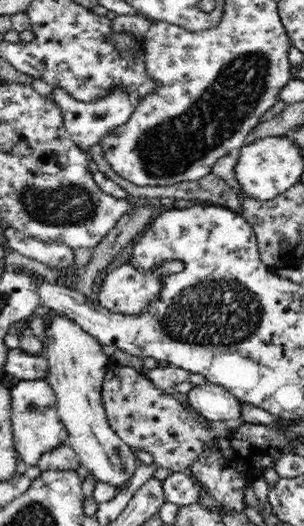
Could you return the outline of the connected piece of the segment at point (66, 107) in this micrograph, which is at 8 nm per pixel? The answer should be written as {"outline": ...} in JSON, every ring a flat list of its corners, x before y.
{"outline":[[114,85,105,95,92,101,77,100,76,97,70,96,61,88,54,88,51,96,56,105,62,109,64,127,70,138,86,153,106,136,107,131,126,124,126,121,130,120,131,113,134,112,135,106,135,101,130,97,129,91,122,85]]}

